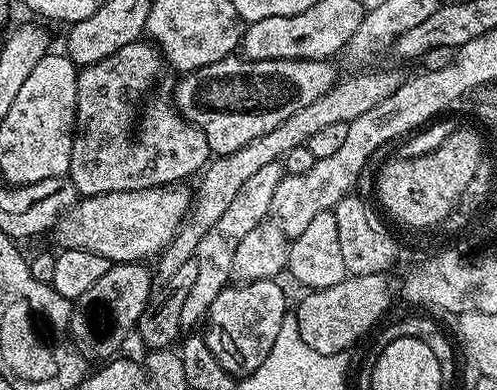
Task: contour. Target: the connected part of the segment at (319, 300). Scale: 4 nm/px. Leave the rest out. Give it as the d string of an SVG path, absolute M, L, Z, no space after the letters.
M383 273L361 277L349 275L342 283L329 289L313 289L305 292L300 306L297 309L295 306L294 309L298 332L302 335L302 343L318 351L318 355L329 357L335 353L347 354L348 348L359 337L366 336L368 332L371 334L385 320L383 319L384 312L392 305L392 293L388 290L388 279Z

